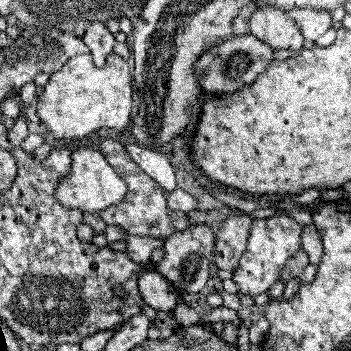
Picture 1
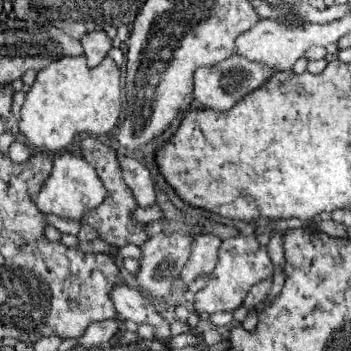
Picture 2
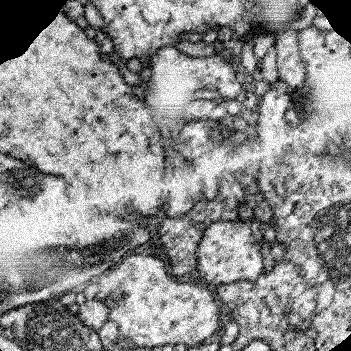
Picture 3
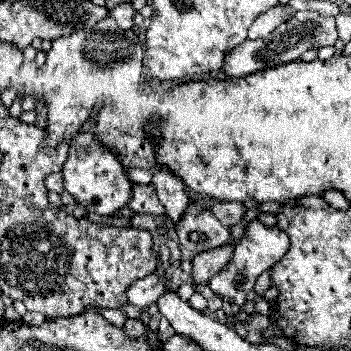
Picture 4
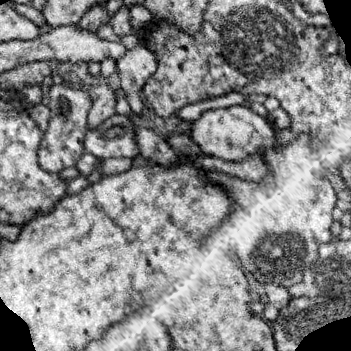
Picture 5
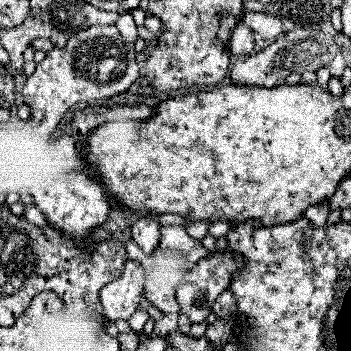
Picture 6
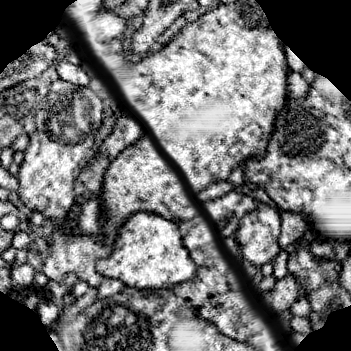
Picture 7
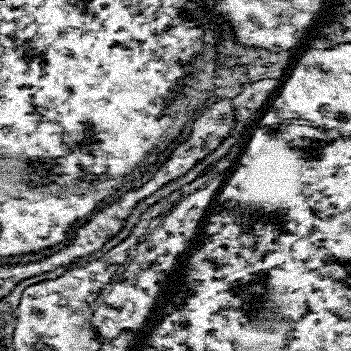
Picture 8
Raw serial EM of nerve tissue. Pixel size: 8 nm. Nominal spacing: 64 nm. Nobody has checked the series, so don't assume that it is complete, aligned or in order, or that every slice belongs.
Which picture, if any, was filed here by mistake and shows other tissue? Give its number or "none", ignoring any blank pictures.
8

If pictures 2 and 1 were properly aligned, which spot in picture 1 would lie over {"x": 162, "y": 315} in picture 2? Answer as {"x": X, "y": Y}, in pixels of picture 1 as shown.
{"x": 200, "y": 302}

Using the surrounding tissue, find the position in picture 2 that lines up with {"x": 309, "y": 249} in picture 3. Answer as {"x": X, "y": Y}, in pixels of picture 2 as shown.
{"x": 30, "y": 262}

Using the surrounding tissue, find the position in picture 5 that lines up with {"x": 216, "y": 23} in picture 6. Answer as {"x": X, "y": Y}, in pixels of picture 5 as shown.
{"x": 196, "y": 347}

